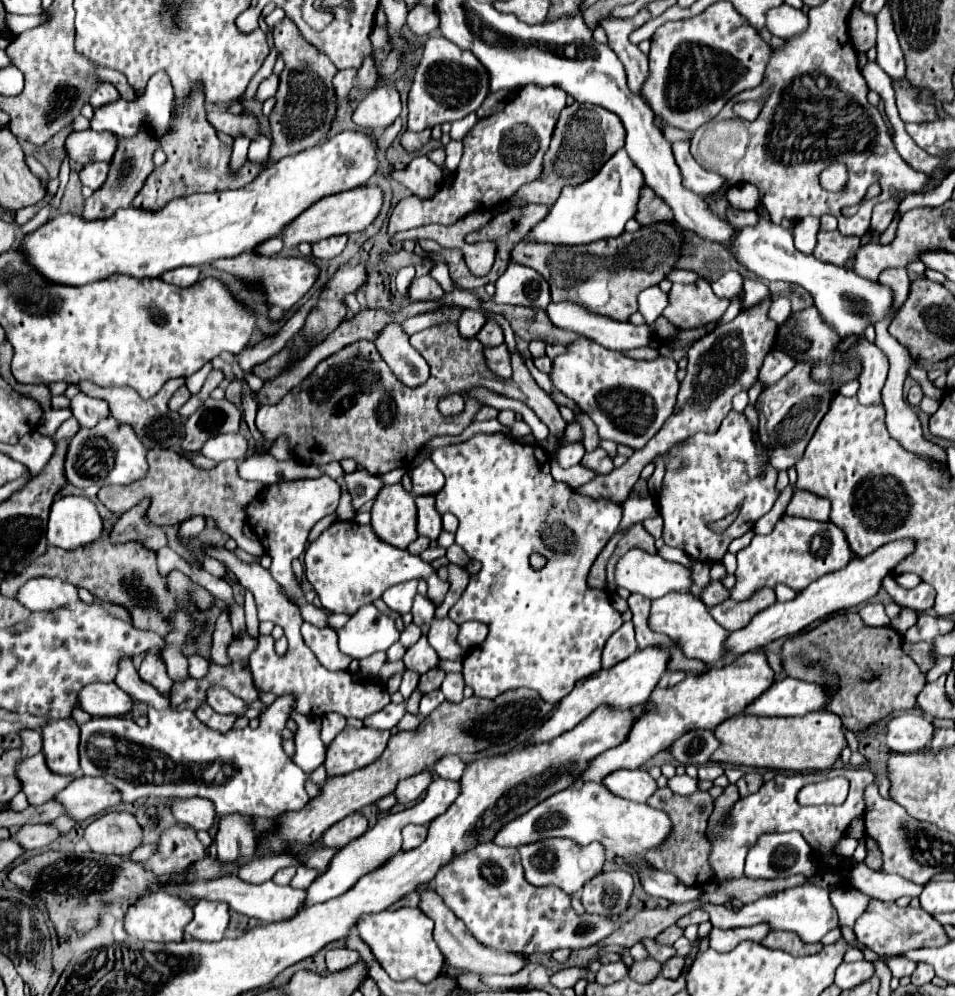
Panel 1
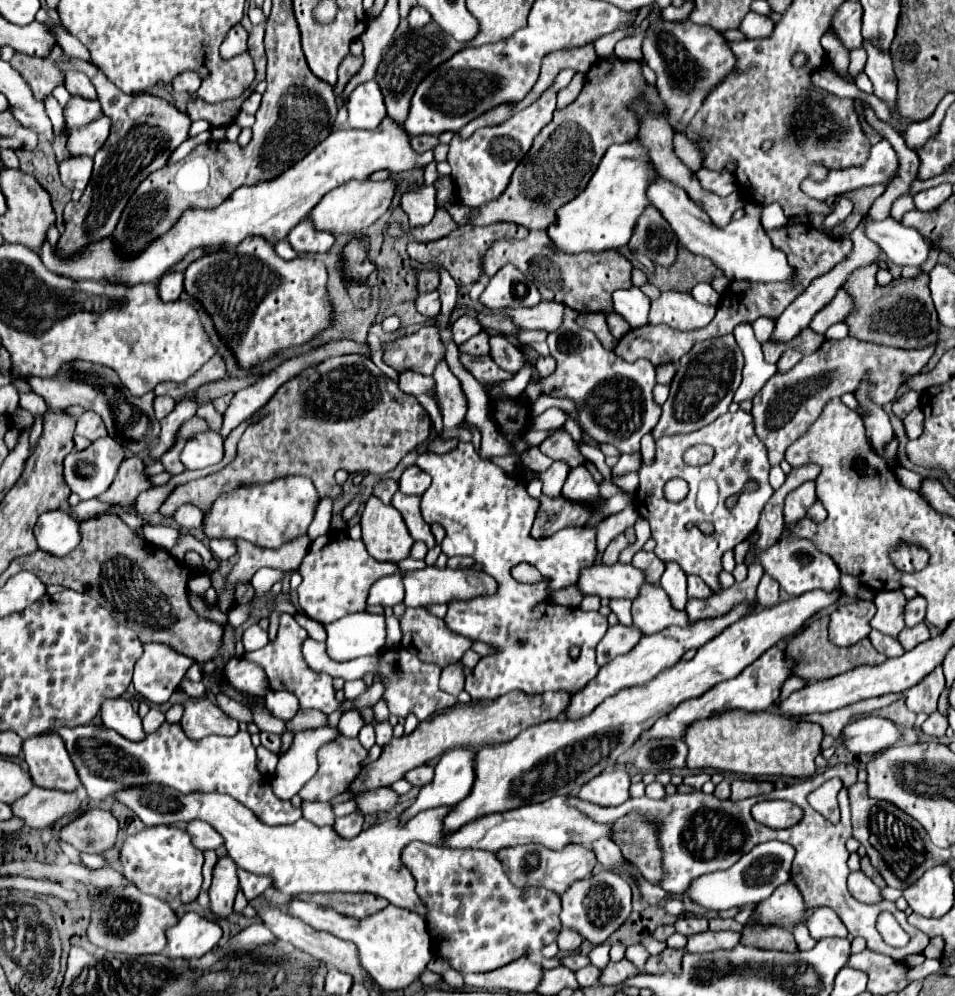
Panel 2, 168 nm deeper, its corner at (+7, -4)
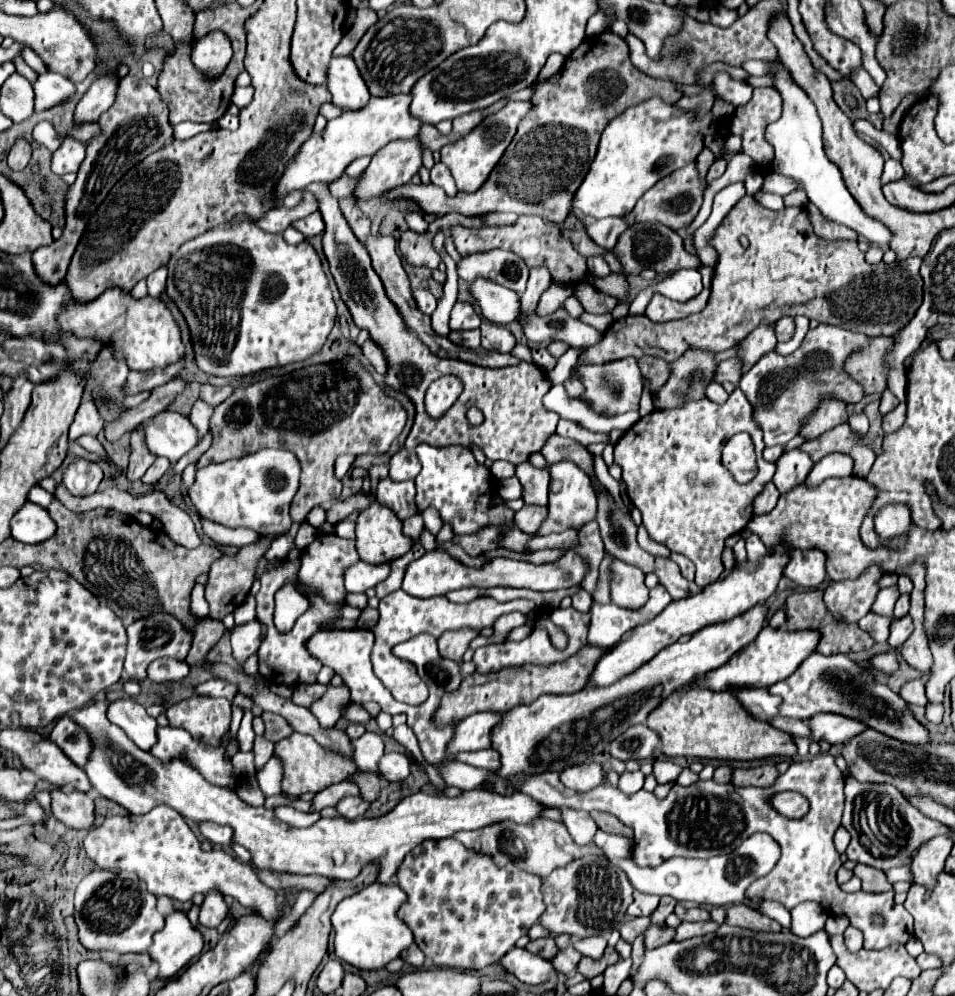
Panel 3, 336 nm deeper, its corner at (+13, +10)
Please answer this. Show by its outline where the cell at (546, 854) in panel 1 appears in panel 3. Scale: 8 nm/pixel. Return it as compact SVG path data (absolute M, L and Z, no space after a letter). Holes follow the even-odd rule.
M538 818L534 820L534 824L524 824L524 826L514 824L512 820L502 820L502 824L490 824L482 830L458 832L454 834L454 838L460 840L470 850L490 856L498 866L506 866L506 862L512 862L516 868L522 868L524 872L530 872L540 878L548 876L558 866L566 866L568 862L574 860L570 854L574 840L570 838L568 830L560 822L548 818Z

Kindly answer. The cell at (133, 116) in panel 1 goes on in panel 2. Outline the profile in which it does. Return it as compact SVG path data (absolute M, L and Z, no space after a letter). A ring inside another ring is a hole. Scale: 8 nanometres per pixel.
M72 96L72 100L64 108L64 116L66 116L66 126L72 130L76 126L86 126L88 122L94 122L96 118L102 118L104 112L100 110L98 100L90 102L90 100Z

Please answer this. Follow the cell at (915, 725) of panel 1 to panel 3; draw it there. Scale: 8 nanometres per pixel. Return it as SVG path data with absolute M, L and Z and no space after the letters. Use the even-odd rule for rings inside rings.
M816 714L808 720L810 738L814 742L828 742L828 744L844 744L852 736L858 736L866 730L866 726L858 720L850 720L838 714Z

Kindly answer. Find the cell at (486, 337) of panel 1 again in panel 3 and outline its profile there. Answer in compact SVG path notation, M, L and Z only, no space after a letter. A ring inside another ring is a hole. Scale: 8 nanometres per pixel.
M466 330L466 332L450 332L448 338L454 342L454 344L460 344L464 348L470 348L470 350L476 350L480 348L480 330Z

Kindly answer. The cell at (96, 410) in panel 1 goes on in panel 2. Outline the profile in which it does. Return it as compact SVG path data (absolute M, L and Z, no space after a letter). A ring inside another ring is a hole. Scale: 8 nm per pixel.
M86 410L82 416L78 416L76 420L76 434L88 438L88 440L96 440L96 438L102 438L106 436L106 426L102 422L102 418L92 412L92 410Z

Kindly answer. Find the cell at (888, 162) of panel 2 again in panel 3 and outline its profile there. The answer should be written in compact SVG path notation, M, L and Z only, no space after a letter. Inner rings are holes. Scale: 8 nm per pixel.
M770 172L764 180L766 180L766 184L764 184L762 188L764 188L766 192L774 192L774 194L780 194L780 196L786 196L786 194L790 194L792 190L798 188L798 182L796 182L796 180L788 178L788 176L782 176L782 174L778 174L778 172Z

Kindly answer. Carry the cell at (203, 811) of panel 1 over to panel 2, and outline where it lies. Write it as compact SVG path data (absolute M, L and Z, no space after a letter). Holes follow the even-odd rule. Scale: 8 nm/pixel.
M188 822L186 832L192 838L192 844L200 850L216 850L222 844L222 836L204 822Z

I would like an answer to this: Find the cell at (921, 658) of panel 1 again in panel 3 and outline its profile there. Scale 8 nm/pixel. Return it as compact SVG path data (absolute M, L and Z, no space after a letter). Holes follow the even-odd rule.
M868 612L858 624L862 630L866 630L876 642L886 642L888 640L888 626L890 626L890 618L886 616L878 616L874 612Z

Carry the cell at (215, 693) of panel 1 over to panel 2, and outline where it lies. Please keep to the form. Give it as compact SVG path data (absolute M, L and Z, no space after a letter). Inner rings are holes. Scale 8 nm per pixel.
M182 680L182 682L180 682L180 688L182 688L190 698L204 698L204 694L206 694L206 686L204 686L202 682Z

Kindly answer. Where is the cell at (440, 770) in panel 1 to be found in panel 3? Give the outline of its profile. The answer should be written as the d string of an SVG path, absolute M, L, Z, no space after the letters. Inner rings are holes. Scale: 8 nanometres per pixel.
M390 752L384 754L378 762L378 774L388 782L404 782L410 774L410 758L406 754Z

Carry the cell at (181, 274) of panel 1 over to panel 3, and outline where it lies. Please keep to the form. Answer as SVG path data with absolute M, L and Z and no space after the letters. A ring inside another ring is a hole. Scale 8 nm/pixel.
M158 268L156 272L152 272L146 278L146 286L148 286L148 294L158 298L166 288L166 268Z

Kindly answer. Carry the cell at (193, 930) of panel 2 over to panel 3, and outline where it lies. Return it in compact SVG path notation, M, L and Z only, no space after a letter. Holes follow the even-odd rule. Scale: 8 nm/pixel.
M176 910L166 918L166 926L152 936L148 956L160 966L158 978L168 980L196 958L202 952L202 946L202 934L192 928L184 912Z

